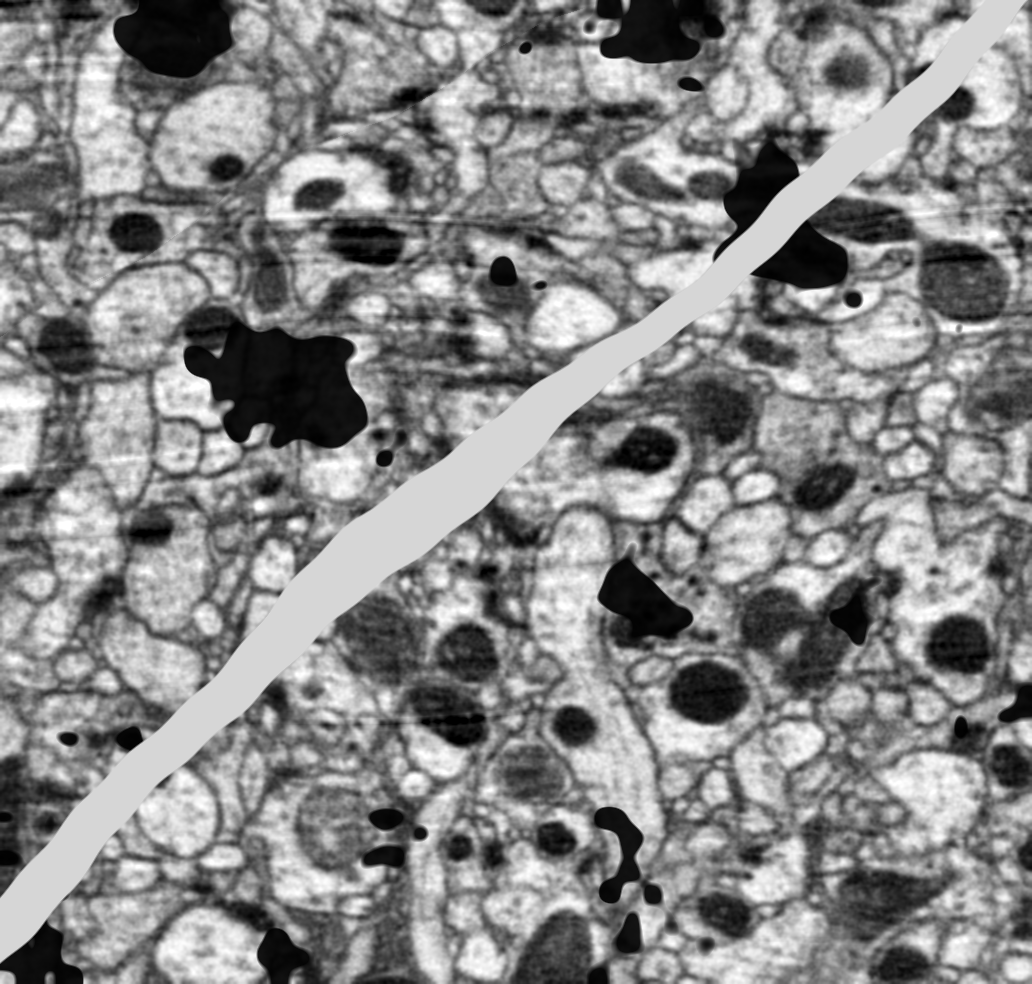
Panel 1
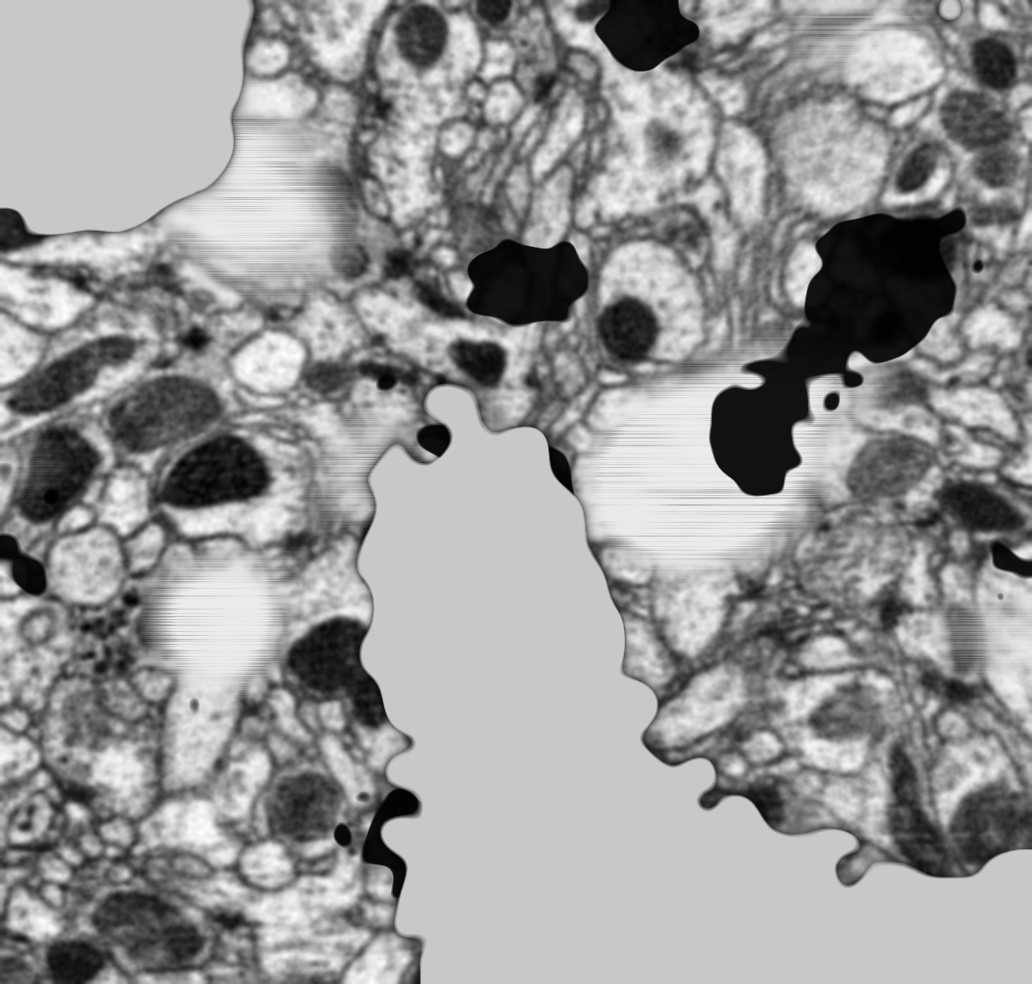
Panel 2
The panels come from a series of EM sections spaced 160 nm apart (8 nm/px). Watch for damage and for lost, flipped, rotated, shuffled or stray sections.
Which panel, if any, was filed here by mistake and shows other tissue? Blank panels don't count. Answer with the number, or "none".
none

